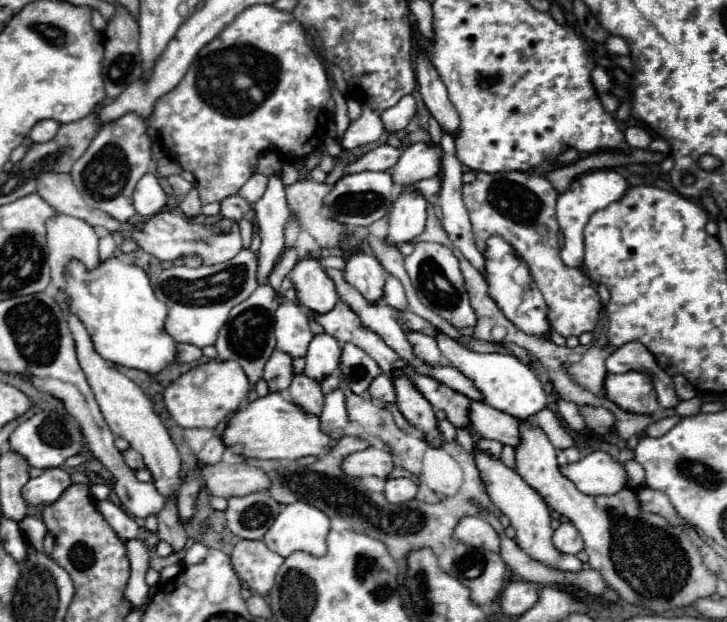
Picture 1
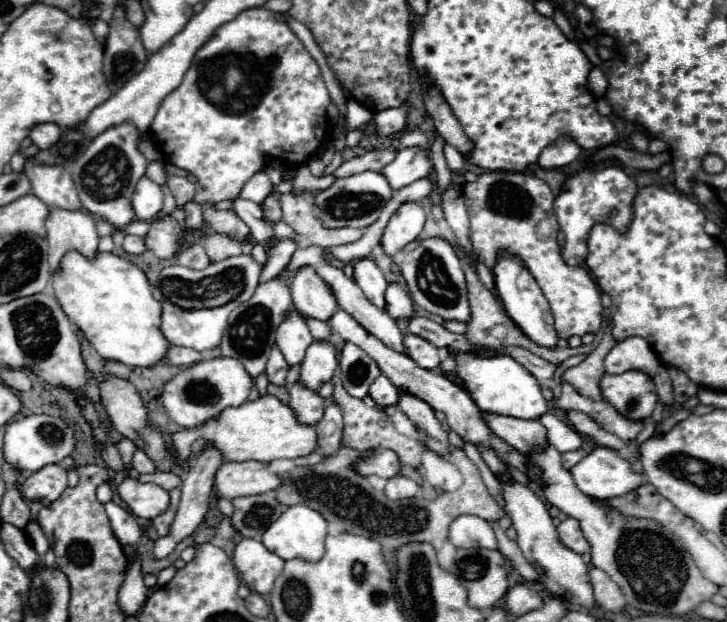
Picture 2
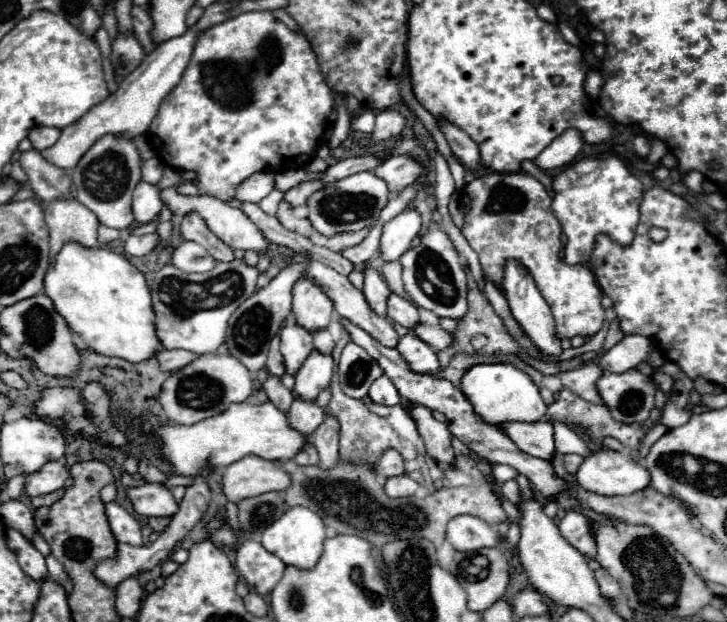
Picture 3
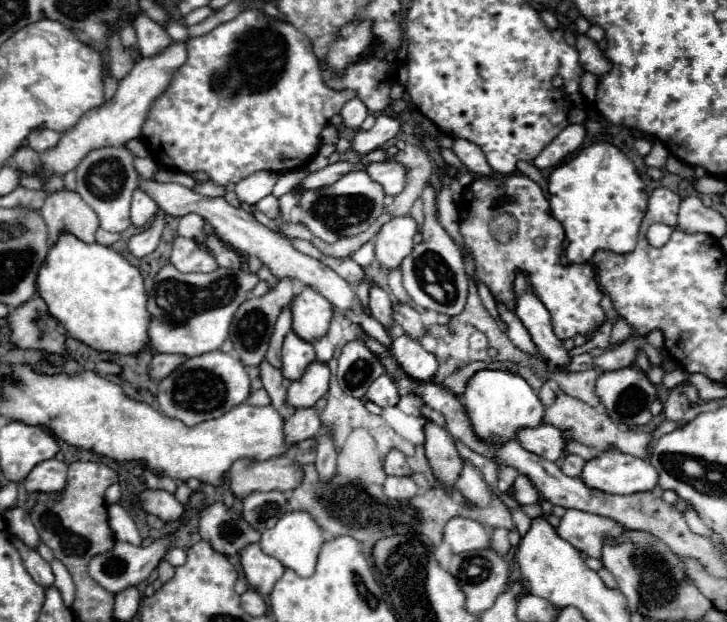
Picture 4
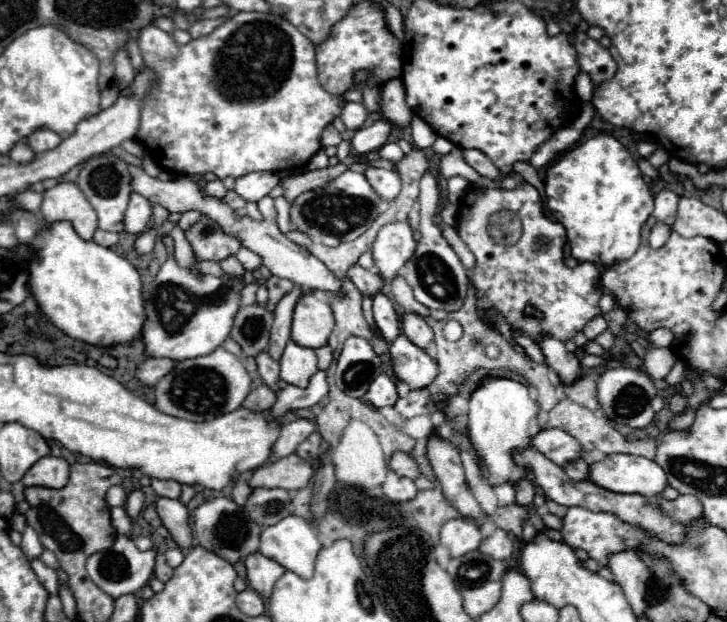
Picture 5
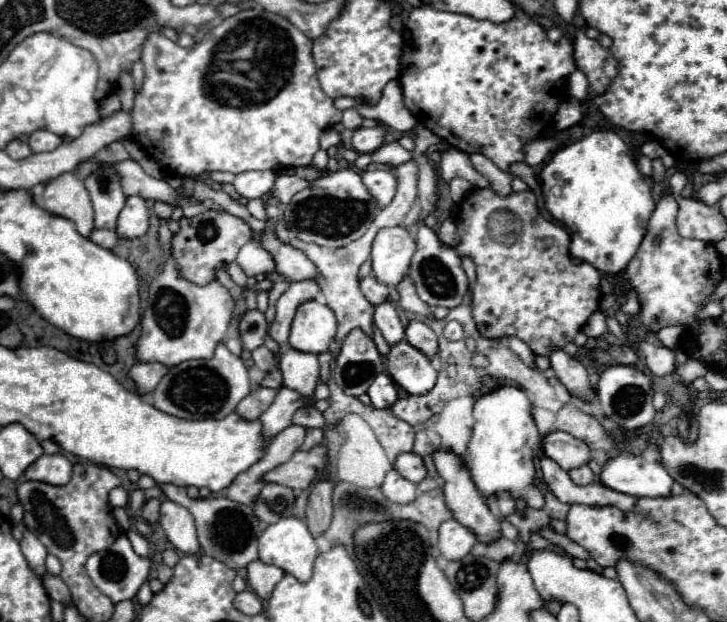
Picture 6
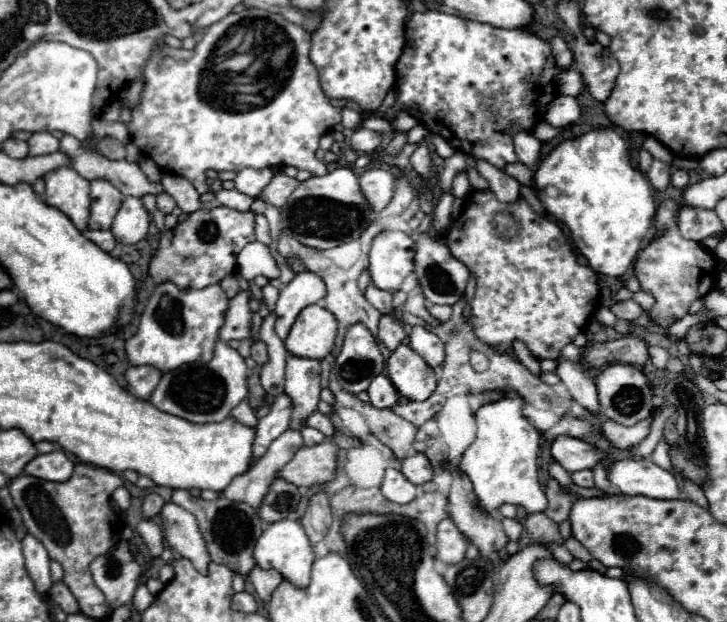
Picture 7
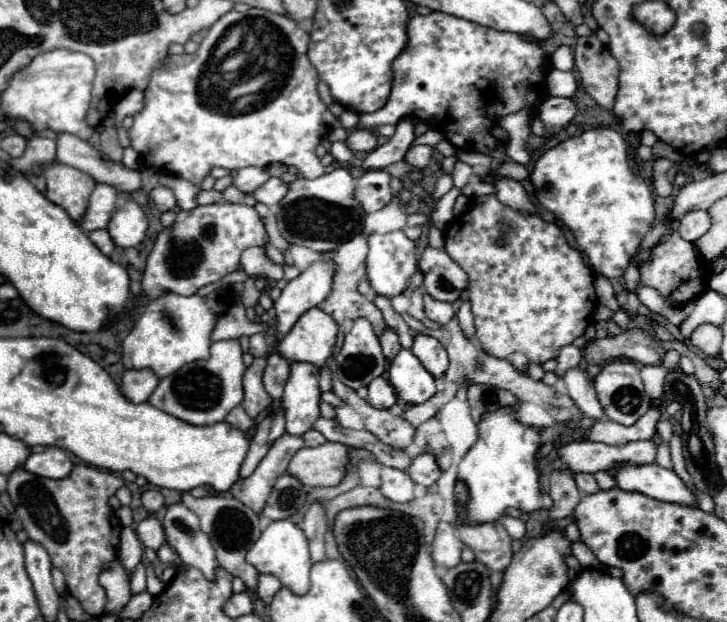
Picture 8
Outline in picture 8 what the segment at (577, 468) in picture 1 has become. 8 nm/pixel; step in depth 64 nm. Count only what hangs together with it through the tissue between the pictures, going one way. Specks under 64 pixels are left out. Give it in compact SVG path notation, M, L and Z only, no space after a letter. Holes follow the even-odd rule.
M622 464L616 468L614 480L616 486L624 492L640 492L654 500L696 506L692 492L684 486L676 472L658 464Z

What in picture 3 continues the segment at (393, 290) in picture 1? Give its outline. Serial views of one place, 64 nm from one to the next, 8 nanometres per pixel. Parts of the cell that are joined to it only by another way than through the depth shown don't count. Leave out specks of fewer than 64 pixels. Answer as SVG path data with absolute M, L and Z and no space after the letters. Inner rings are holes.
M390 292L390 296L388 296L388 318L396 324L412 328L418 324L418 308L410 300L398 296L396 292Z

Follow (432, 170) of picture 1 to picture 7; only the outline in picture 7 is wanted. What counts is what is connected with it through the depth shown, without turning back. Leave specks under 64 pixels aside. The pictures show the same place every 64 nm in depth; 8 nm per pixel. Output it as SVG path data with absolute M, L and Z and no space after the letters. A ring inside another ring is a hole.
M368 168L366 172L362 172L360 188L366 200L370 202L370 206L374 208L374 212L380 212L392 200L394 180L396 178L384 168Z

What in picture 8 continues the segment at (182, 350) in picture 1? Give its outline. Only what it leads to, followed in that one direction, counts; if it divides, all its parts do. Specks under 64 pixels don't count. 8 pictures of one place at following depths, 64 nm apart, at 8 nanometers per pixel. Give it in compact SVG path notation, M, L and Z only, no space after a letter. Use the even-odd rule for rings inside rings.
M148 368L126 370L122 376L122 392L128 400L132 400L136 404L146 402L150 398L150 394L154 392L158 382L160 382L158 376Z

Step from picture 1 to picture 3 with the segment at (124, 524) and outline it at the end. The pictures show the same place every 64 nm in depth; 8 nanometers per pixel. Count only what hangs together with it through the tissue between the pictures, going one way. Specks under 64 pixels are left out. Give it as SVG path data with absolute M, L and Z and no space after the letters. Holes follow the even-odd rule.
M116 502L106 504L106 516L112 528L112 534L118 542L128 542L132 546L142 546L142 534L140 524Z

